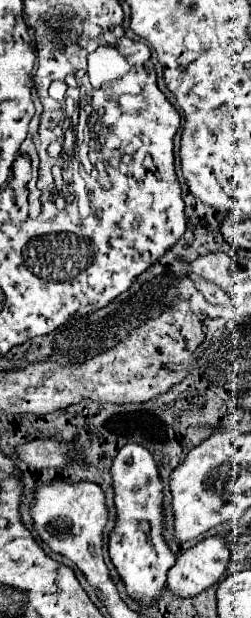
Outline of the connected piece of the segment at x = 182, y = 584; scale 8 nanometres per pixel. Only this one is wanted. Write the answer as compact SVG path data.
M207 537L187 549L169 569L165 587L177 599L189 599L219 581L231 561L225 537Z

